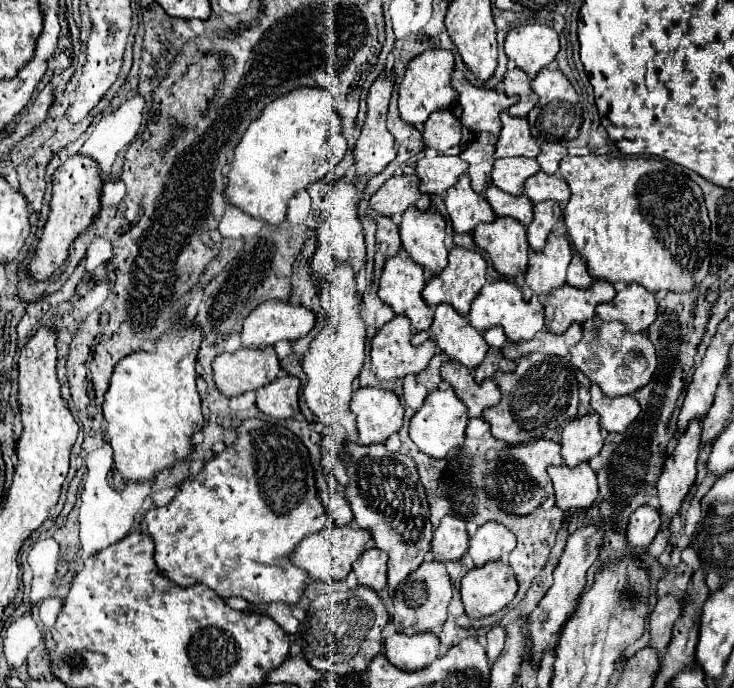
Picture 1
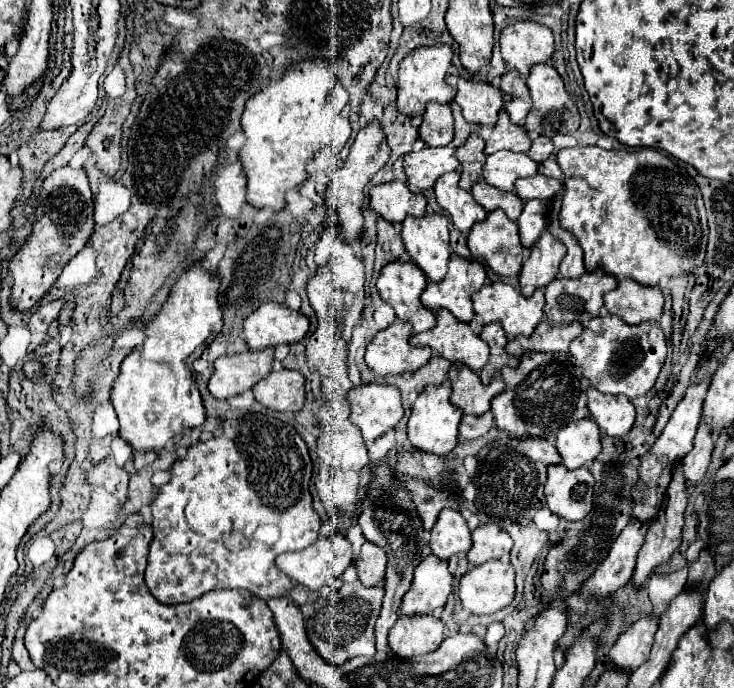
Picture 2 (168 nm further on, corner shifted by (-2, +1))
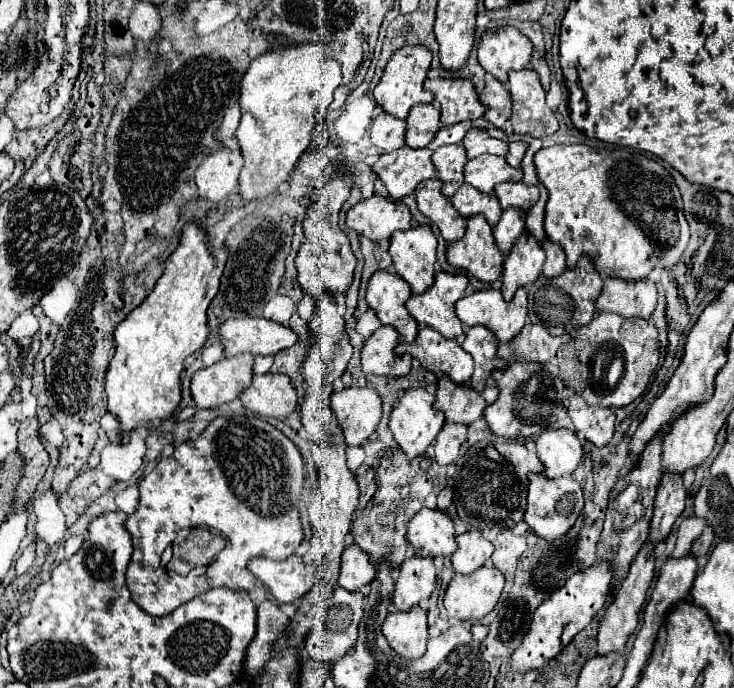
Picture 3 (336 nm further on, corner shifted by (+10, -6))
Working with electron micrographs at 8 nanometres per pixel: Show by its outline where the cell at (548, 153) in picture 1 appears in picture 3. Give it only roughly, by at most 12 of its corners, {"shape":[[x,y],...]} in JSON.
{"shape":[[524,140],[510,142],[506,160],[510,166],[520,166],[528,144]]}

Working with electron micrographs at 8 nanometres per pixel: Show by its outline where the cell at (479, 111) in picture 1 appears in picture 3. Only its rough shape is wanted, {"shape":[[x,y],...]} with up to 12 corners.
{"shape":[[427,78],[446,126],[484,116],[466,78]]}

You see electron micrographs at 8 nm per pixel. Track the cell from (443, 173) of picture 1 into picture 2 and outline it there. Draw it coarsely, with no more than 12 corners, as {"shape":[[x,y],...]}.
{"shape":[[424,147],[404,155],[406,185],[432,189],[456,171],[452,147]]}

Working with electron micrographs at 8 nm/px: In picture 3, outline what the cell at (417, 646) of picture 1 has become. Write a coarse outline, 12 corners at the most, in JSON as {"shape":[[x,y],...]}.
{"shape":[[414,606],[382,624],[390,648],[408,660],[426,652],[426,612]]}

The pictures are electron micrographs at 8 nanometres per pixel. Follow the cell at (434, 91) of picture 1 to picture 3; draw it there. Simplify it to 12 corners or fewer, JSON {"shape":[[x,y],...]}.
{"shape":[[396,50],[374,88],[378,106],[404,120],[424,90],[432,52]]}

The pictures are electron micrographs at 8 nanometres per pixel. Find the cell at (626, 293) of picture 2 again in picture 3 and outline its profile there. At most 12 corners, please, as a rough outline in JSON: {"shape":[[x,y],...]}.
{"shape":[[604,278],[596,308],[650,318],[656,286],[650,280]]}

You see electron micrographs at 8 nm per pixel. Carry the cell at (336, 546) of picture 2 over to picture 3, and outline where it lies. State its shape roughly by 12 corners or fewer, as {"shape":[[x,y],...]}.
{"shape":[[298,554],[254,558],[250,572],[272,598],[290,604],[312,590],[318,572]]}

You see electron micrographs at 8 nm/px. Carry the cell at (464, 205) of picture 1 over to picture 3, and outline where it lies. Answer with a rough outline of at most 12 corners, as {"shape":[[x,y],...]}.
{"shape":[[438,178],[416,188],[418,210],[446,242],[464,236],[466,218],[440,192]]}

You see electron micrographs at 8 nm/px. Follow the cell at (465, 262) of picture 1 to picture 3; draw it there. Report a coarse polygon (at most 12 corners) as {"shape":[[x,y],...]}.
{"shape":[[438,272],[406,308],[418,324],[446,338],[464,328],[454,304],[466,296],[466,274]]}

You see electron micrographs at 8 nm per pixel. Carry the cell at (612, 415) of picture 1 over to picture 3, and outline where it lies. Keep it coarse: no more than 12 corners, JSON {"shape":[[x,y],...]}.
{"shape":[[578,394],[568,414],[574,428],[596,446],[614,436],[610,408],[588,406]]}

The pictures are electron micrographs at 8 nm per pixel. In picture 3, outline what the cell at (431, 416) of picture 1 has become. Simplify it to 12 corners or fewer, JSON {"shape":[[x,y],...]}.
{"shape":[[410,388],[388,426],[408,458],[422,456],[444,426],[434,394]]}

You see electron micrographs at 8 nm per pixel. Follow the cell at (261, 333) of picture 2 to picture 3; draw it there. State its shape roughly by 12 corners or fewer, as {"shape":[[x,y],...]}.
{"shape":[[262,316],[226,320],[220,338],[228,358],[290,348],[298,336]]}

